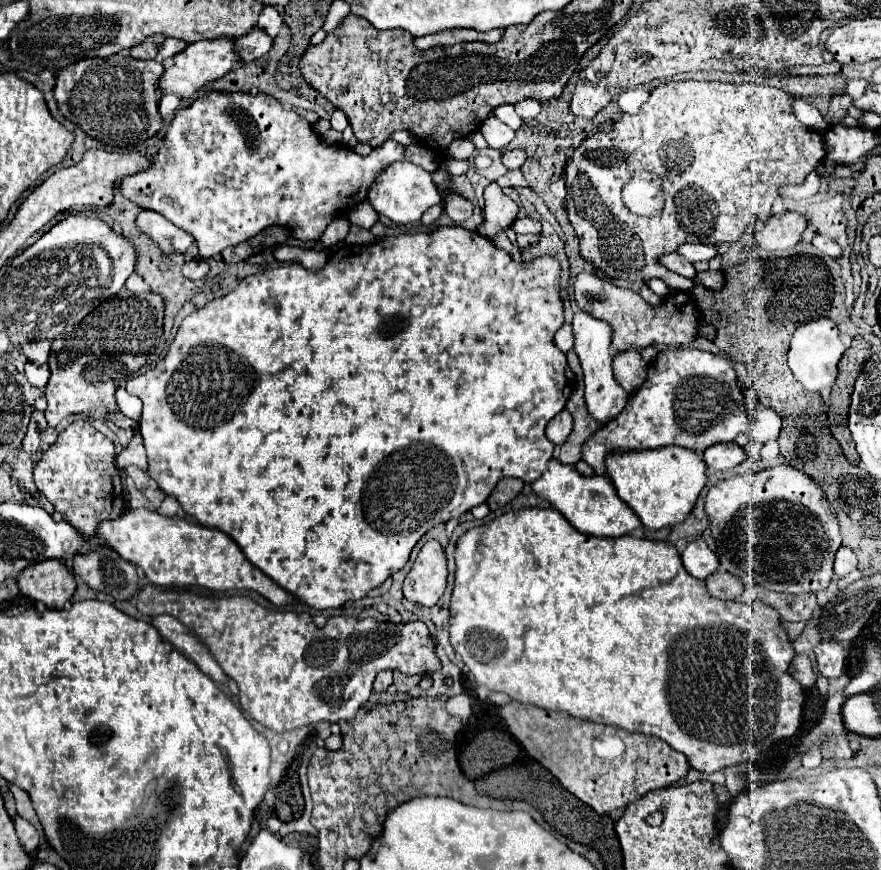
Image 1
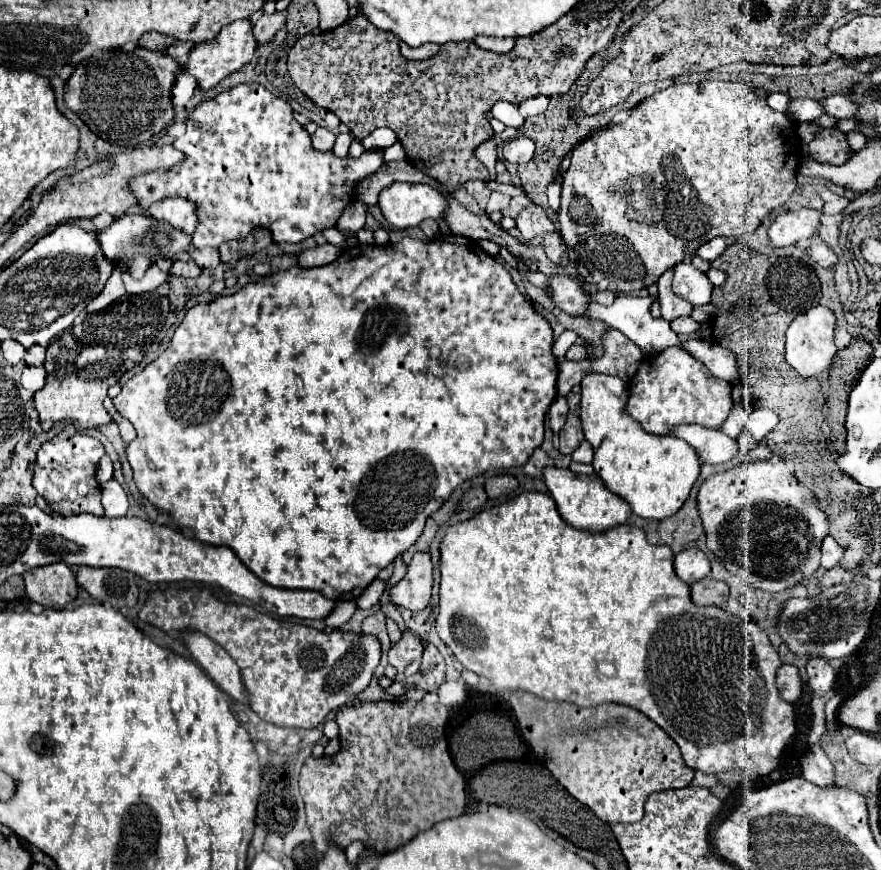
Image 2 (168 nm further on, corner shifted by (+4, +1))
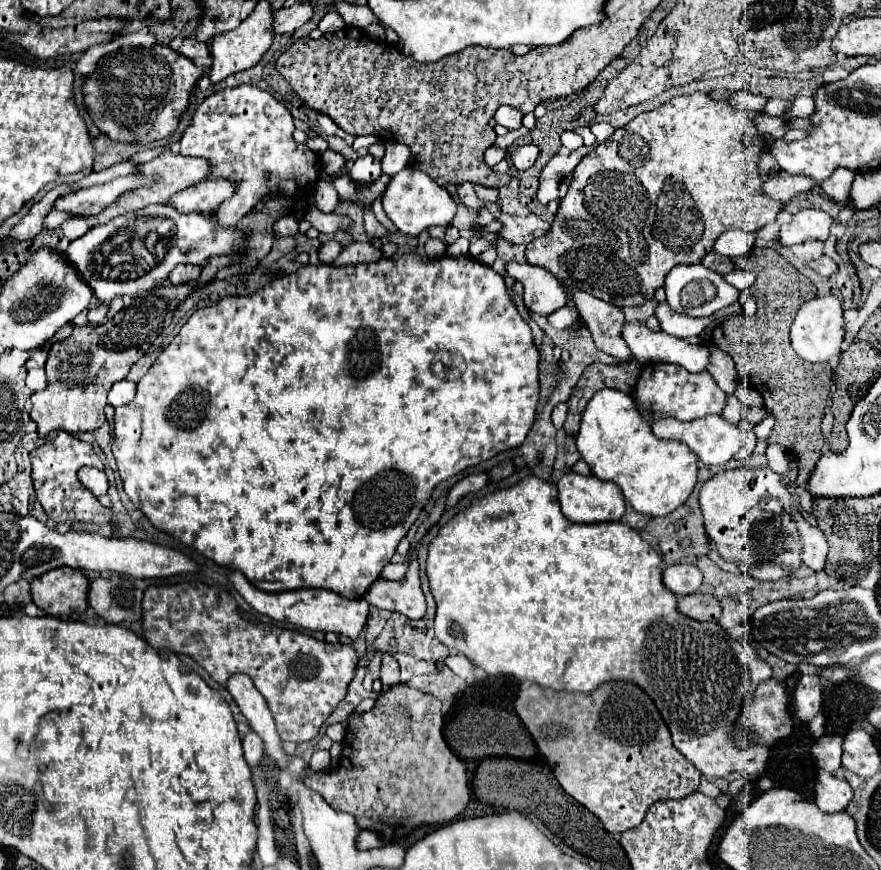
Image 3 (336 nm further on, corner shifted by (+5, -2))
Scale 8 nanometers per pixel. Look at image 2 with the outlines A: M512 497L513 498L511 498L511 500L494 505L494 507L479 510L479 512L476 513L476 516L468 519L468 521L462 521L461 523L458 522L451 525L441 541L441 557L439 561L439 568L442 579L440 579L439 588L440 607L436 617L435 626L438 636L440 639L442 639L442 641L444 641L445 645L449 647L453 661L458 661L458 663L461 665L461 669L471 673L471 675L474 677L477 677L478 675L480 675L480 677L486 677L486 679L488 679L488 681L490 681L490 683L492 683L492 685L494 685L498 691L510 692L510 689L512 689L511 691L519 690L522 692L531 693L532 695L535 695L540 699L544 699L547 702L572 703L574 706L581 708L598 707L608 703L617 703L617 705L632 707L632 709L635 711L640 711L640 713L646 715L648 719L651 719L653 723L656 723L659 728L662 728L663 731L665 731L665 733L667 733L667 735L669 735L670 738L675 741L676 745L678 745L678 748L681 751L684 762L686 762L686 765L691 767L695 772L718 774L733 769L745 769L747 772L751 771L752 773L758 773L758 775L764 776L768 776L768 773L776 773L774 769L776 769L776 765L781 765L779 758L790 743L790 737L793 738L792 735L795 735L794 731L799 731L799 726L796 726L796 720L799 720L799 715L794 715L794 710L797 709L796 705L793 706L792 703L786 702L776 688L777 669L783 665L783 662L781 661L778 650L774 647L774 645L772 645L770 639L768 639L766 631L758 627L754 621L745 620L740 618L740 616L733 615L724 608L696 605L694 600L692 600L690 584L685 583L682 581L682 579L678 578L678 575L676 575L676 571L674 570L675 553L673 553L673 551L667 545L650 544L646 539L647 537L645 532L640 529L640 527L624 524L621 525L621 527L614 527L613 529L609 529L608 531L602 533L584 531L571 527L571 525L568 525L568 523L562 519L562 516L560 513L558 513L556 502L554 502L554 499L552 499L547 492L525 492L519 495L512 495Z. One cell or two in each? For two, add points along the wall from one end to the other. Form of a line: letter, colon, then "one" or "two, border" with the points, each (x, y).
A: one

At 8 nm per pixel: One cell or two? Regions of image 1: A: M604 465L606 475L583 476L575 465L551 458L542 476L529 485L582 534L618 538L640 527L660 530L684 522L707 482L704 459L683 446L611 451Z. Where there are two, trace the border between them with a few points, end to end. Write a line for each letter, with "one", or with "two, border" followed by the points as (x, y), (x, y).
A: two, border (606, 474), (617, 495), (635, 513), (643, 526)

